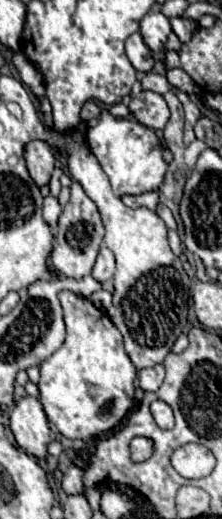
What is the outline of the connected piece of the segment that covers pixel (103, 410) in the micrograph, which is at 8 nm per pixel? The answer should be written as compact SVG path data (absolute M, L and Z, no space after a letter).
M71 291L59 293L65 311L67 337L63 345L41 365L41 405L49 423L69 439L95 439L109 433L133 405L137 369L123 347L123 337L113 321L87 297Z

